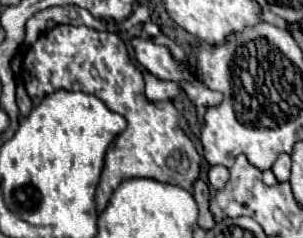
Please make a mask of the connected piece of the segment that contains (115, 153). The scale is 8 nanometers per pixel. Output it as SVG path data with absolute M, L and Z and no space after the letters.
M57 24L29 46L23 56L21 78L31 98L43 98L55 90L81 90L101 98L107 108L117 114L131 114L131 130L127 126L119 140L107 150L95 196L97 212L107 208L113 190L127 178L149 176L165 184L193 190L193 184L199 178L199 154L179 124L179 112L171 102L147 100L143 72L131 62L127 48L117 34L87 26Z

